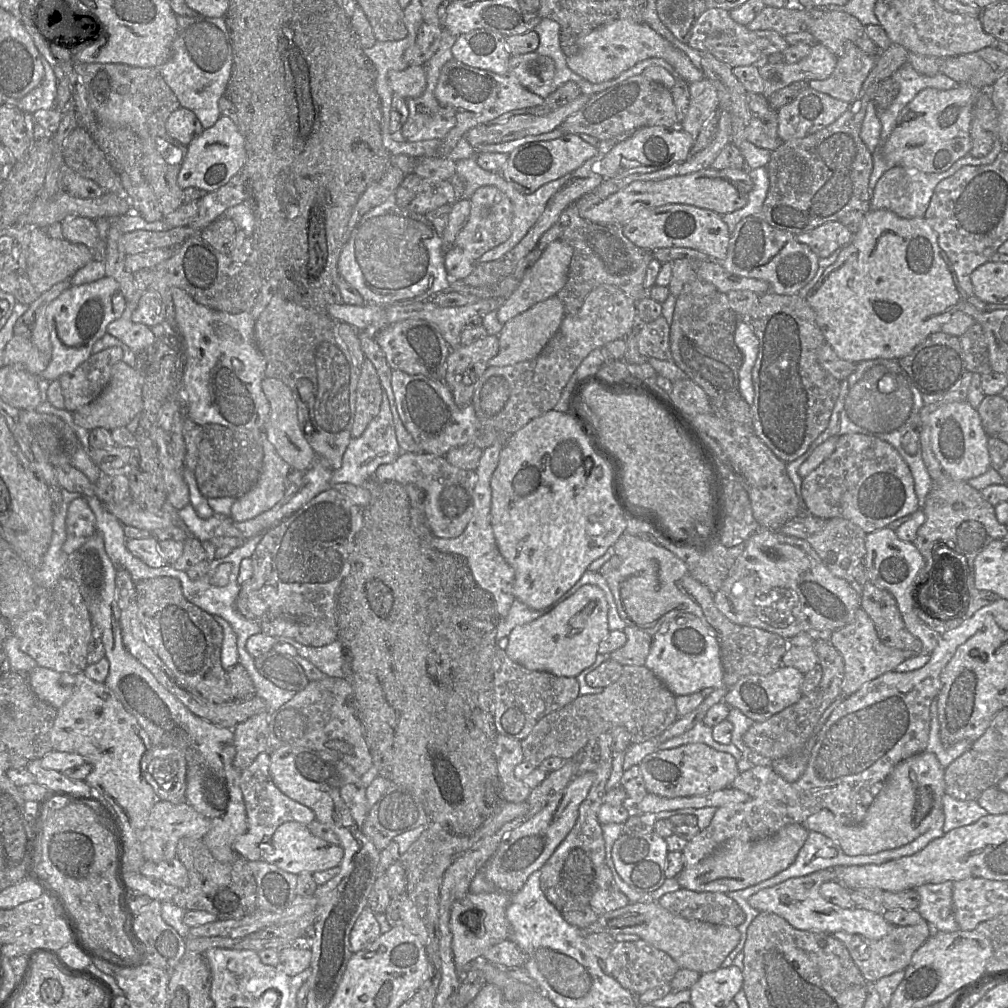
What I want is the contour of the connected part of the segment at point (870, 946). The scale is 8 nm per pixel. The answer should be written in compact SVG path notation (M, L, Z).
M924 919L916 925L896 926L879 940L871 940L860 934L837 931L834 938L841 941L848 949L851 958L867 982L875 983L879 979L897 971L905 970L918 948L932 935L933 929Z

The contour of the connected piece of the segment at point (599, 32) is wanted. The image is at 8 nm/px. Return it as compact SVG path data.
M627 19L607 22L579 38L576 53L567 57L566 62L574 73L593 84L598 84L618 77L622 72L648 58L664 59L679 77L689 84L704 78L702 69L696 68L682 51L655 32L646 22L636 23Z

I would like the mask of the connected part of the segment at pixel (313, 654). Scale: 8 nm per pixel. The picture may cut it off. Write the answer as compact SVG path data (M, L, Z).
M276 637L278 642L294 646L299 656L305 658L328 677L344 677L342 644L336 639L321 647L303 645L290 637Z

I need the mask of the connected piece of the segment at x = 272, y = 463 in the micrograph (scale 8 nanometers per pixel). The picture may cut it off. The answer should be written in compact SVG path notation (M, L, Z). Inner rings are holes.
M263 430L261 445L263 448L261 473L253 488L236 499L232 505L231 518L234 521L250 520L270 510L283 498L287 489L287 475L291 467L278 455Z

